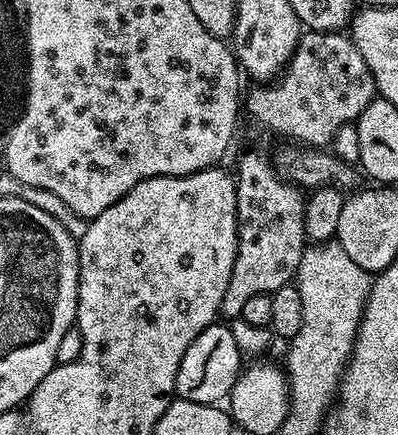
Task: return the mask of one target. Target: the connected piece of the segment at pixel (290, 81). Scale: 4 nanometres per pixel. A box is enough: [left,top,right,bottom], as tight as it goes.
[245,30,377,148]

